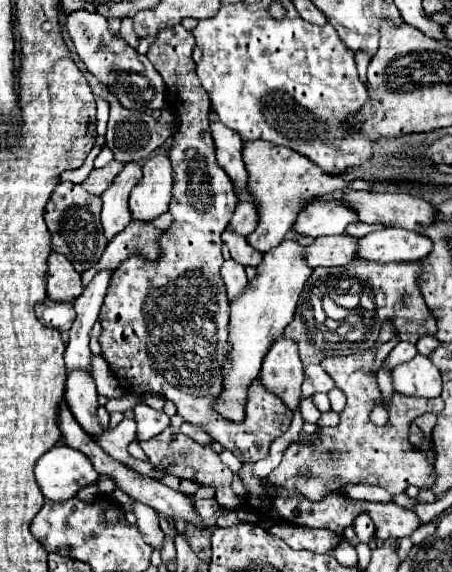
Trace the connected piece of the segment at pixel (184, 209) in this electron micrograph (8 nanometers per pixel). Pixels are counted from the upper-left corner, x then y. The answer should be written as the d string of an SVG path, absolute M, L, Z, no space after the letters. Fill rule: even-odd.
M175 25L161 31L147 53L167 85L167 105L177 109L181 121L169 151L175 171L173 199L169 205L173 225L161 235L163 257L157 263L133 255L113 273L99 315L99 343L103 347L103 359L109 363L125 393L163 395L177 405L177 415L207 431L241 463L255 463L265 459L271 443L289 429L293 413L279 397L269 395L259 379L249 387L245 419L241 423L227 421L211 409L223 385L221 367L229 325L229 299L219 277L223 263L221 233L229 225L239 199L233 193L231 179L215 159L207 119L211 103L195 75L195 61L191 59L193 47L195 37L191 31Z

